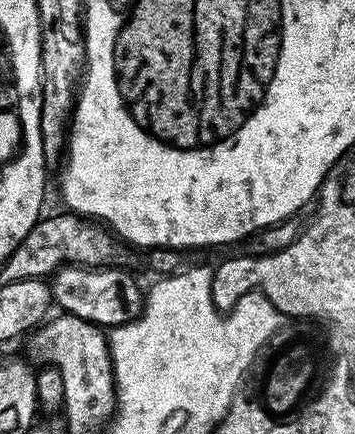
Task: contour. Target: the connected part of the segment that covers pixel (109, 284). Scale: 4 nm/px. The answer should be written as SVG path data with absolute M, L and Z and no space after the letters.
M64 266L52 276L51 299L63 313L88 320L103 328L113 328L138 317L144 294L123 267Z

